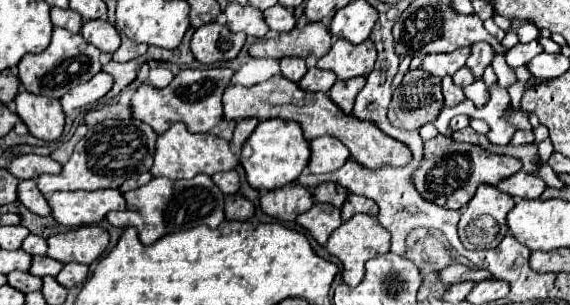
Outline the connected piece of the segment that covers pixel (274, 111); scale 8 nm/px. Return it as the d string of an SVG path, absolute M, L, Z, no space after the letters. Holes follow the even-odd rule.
M278 75L278 83L274 85L272 93L264 95L258 101L250 101L252 107L244 107L244 115L240 115L240 85L230 85L224 91L224 117L226 119L244 119L250 117L250 113L258 119L270 119L270 117L280 117L280 119L292 119L298 121L304 129L304 137L306 139L316 139L322 135L332 135L336 139L340 139L348 149L350 155L360 163L366 165L366 169L380 169L380 167L406 167L412 161L412 151L408 149L408 145L402 145L398 141L394 141L394 137L386 137L386 133L382 133L378 129L378 125L372 125L372 121L358 121L358 117L354 115L346 115L342 113L342 109L338 109L334 105L334 101L330 101L330 97L326 93L306 93L304 89L300 89L298 83L284 79L282 75ZM274 93L284 93L290 103L272 103L270 97Z

